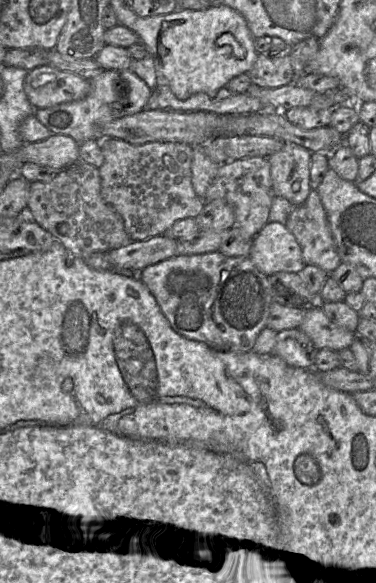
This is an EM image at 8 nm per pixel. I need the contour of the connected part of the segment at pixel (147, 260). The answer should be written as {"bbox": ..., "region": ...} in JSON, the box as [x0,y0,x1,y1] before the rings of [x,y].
{"bbox":[109,235,178,271],"region":[[[166,235],[133,241],[126,246],[109,250],[111,263],[118,267],[141,271],[146,266],[177,255],[178,241]]]}

